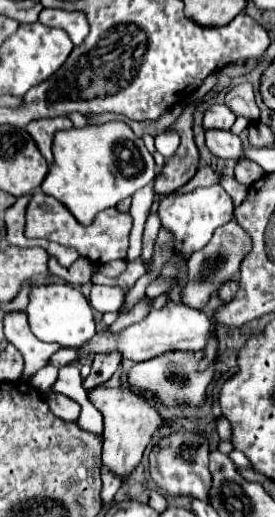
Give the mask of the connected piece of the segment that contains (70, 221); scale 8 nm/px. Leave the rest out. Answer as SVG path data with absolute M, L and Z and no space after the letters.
M36 190L28 210L26 210L26 238L44 238L44 240L54 240L62 246L84 250L78 252L84 258L92 260L94 264L106 264L112 260L124 260L126 252L128 252L128 238L130 238L130 228L132 228L132 216L130 212L120 212L118 208L106 208L102 210L102 214L98 214L98 218L94 220L94 224L90 226L82 226L72 214L70 210L66 210L66 206L62 206L62 202L58 202L56 198L42 194L42 190Z

